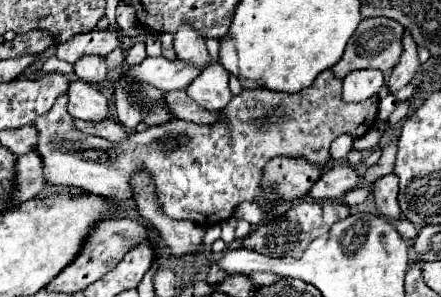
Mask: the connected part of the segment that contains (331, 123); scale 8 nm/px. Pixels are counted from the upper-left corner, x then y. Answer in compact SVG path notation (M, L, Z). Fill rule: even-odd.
M328 68L318 74L314 84L296 94L244 88L218 112L214 124L192 124L174 118L144 132L134 132L122 144L110 144L74 128L72 116L66 112L68 98L64 94L50 112L34 122L40 132L36 150L42 156L48 184L78 186L122 202L134 196L130 180L142 168L142 172L150 172L156 200L166 216L210 226L228 220L240 202L254 200L266 160L274 156L306 156L316 164L328 164L328 148L334 138L344 132L358 138L374 128L378 100L378 96L370 96L358 104L342 104L338 78Z

